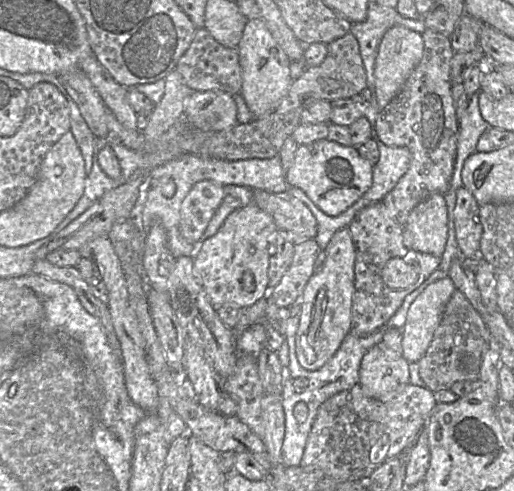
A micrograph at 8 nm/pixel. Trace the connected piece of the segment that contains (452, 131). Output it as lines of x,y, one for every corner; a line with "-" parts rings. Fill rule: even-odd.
426,29
422,37
425,44
423,58
399,95
381,110
375,127
379,139
386,146
409,150
410,166
383,199
362,209
348,226
355,248
350,332
356,336
367,336
385,325
405,297
439,269
441,263
441,257
409,250
403,243
403,227
410,212
429,196
445,195
449,190
459,136
450,79
451,60
455,55
450,37
432,29
-
393,258
403,258
409,265
416,262
419,267
417,281
404,290
392,290
382,279
382,269

